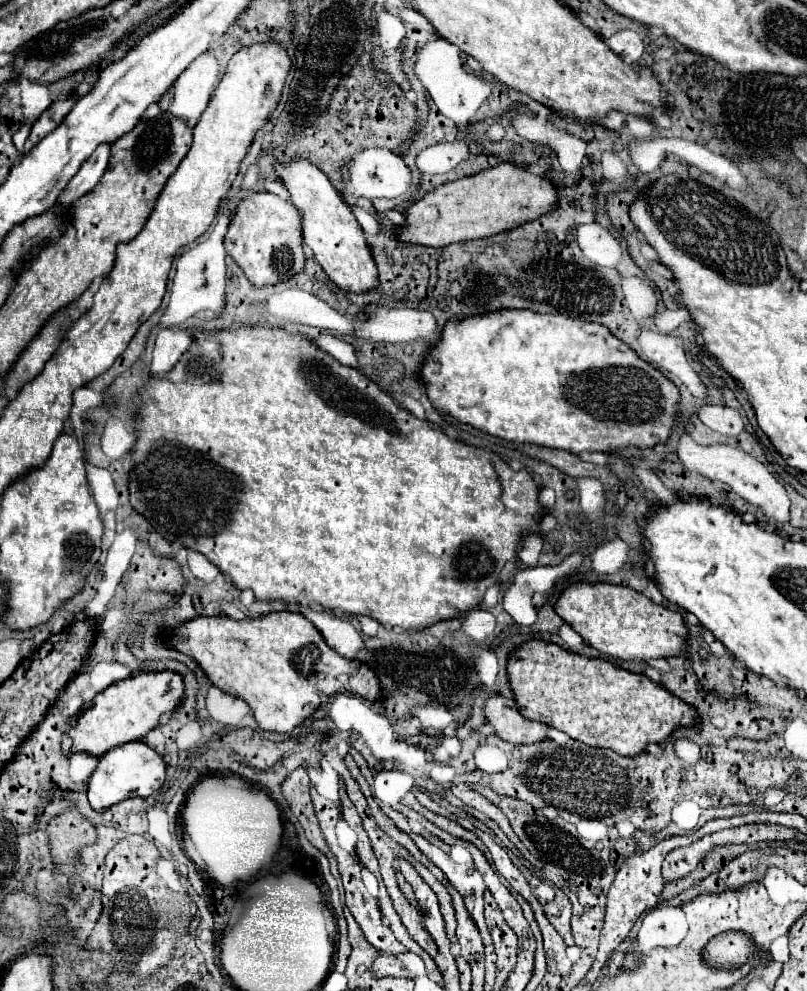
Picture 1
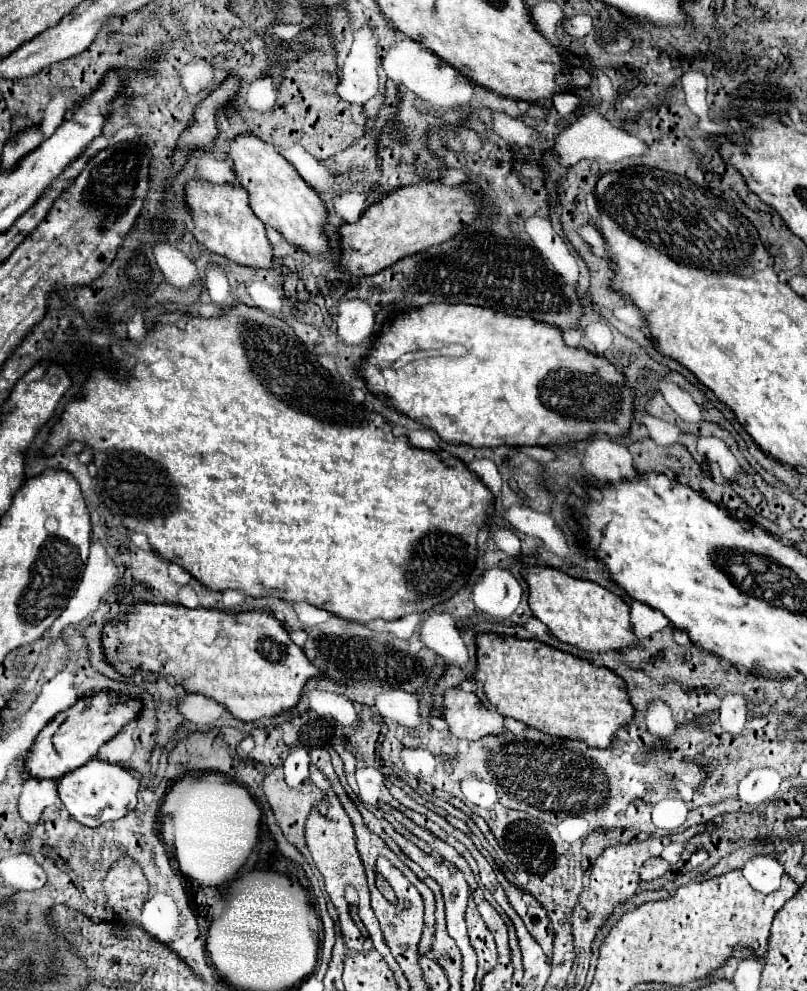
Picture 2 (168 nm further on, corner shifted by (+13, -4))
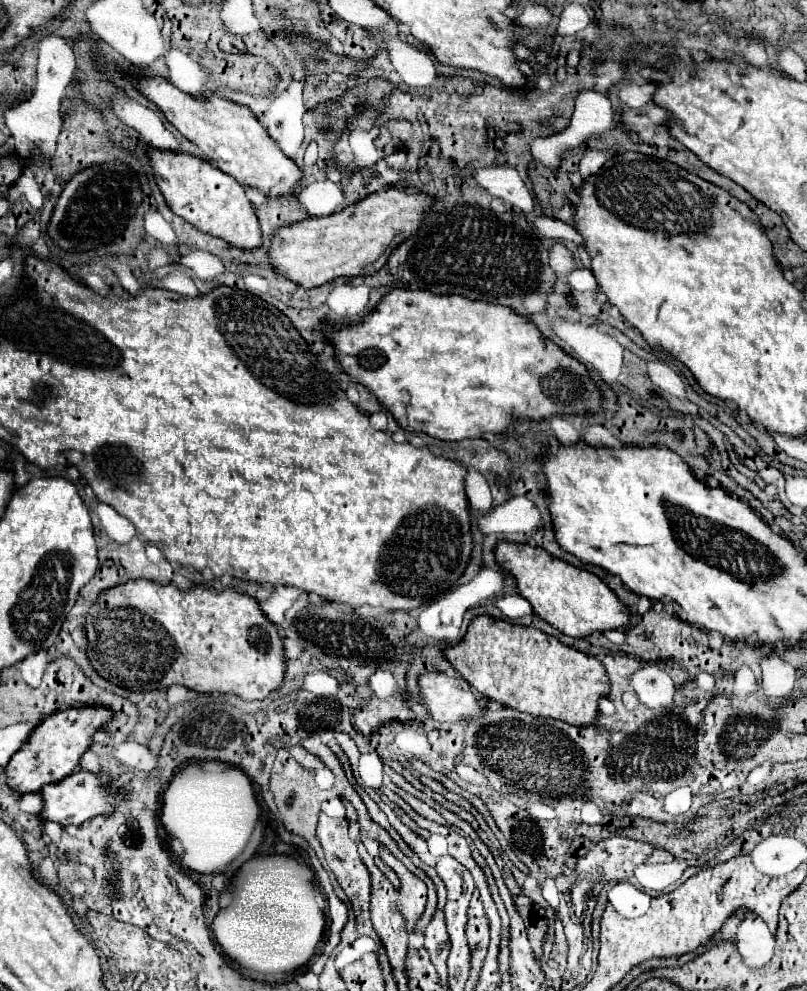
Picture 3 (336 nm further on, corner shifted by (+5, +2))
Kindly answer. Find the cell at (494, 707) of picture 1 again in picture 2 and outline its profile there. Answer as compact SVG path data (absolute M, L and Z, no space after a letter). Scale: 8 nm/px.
M449 688L443 694L443 716L449 732L457 738L479 740L489 734L501 734L505 730L503 716L481 706L475 694L461 688Z

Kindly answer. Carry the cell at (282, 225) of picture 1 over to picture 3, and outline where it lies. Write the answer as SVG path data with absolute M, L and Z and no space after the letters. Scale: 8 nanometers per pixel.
M151 150L151 160L157 184L175 214L185 218L197 230L221 238L235 248L241 250L261 248L263 238L259 218L255 214L251 200L245 194L245 188L233 176L221 172L211 162L185 152Z

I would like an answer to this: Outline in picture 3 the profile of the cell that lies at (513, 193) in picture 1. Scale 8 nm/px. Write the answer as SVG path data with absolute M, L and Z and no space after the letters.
M405 188L379 190L341 212L283 226L273 236L269 258L283 276L305 288L333 282L339 276L369 276L381 270L389 254L419 230L431 208L427 194L409 194Z

